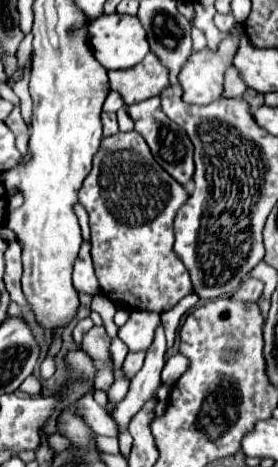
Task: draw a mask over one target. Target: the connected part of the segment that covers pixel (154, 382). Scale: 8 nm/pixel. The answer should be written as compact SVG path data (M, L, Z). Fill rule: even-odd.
M159 325L157 331L155 331L153 343L147 349L147 357L145 357L145 363L143 363L141 371L131 379L129 393L125 395L125 399L113 411L113 419L117 421L119 431L127 429L131 417L159 389L159 385L161 385L159 373L165 365L165 349L167 349L165 347L165 333L163 333L163 325Z

